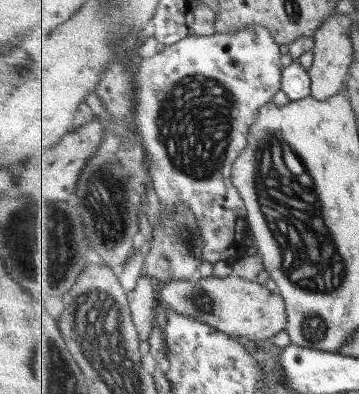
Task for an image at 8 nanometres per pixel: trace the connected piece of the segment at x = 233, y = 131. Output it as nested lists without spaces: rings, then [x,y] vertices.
[[[247,25],[243,29],[231,32],[231,34],[213,33],[208,36],[189,35],[178,43],[168,45],[163,51],[160,51],[152,57],[141,58],[141,63],[137,70],[135,83],[138,84],[138,90],[135,92],[135,125],[138,128],[139,139],[143,141],[143,147],[146,148],[146,156],[151,158],[151,172],[153,172],[154,190],[159,194],[159,202],[167,215],[175,212],[179,208],[179,202],[185,202],[187,207],[194,213],[202,242],[204,243],[203,261],[221,262],[221,260],[234,263],[243,259],[247,255],[247,238],[249,239],[250,222],[246,201],[243,200],[242,193],[234,185],[234,179],[231,178],[233,162],[239,158],[239,152],[243,152],[249,144],[247,134],[249,128],[255,124],[259,109],[265,104],[270,104],[275,98],[277,92],[283,88],[282,84],[283,68],[281,67],[281,50],[279,43],[273,36],[270,28],[265,25]]]

